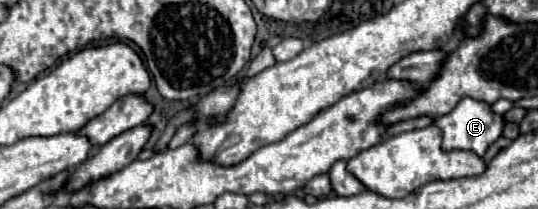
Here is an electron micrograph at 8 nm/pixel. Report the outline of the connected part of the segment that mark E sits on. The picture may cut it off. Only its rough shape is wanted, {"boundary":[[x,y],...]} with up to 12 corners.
{"boundary":[[462,98],[436,118],[442,150],[484,152],[504,118],[482,100]]}

